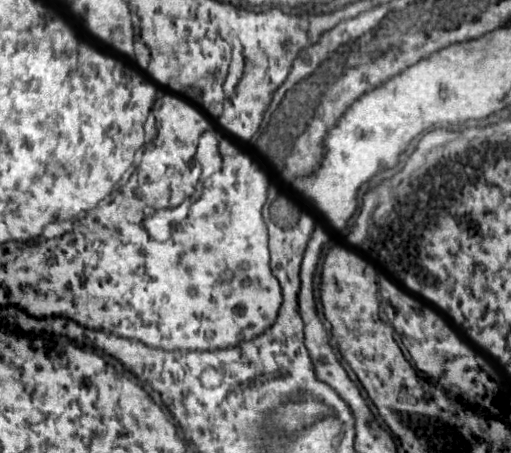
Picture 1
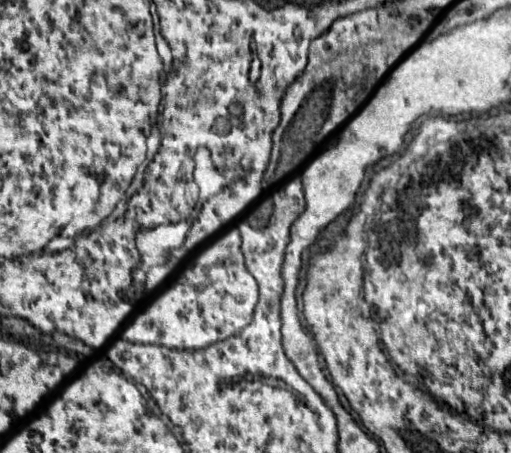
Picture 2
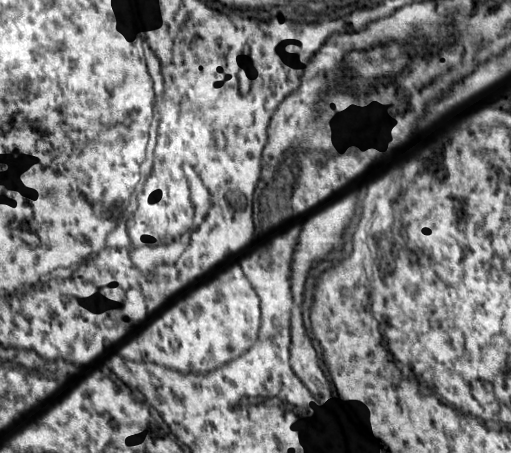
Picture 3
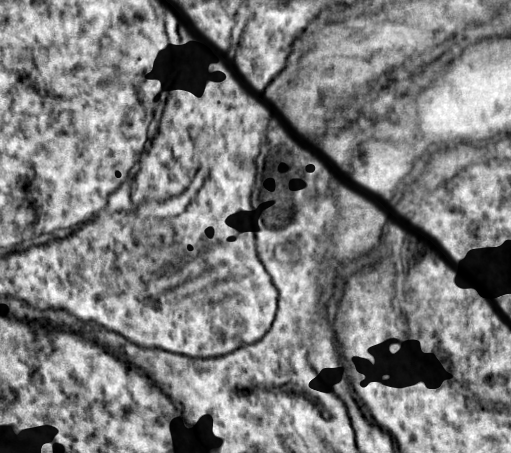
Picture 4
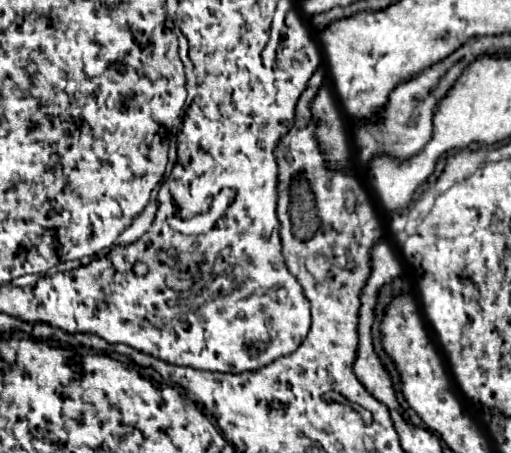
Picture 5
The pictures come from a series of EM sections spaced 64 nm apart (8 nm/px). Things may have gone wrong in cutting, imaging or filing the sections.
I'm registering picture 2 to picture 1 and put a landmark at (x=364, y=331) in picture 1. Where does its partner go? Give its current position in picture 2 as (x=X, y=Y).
(x=342, y=333)

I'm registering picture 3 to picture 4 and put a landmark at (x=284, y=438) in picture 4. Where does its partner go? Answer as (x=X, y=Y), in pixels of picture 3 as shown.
(x=278, y=451)

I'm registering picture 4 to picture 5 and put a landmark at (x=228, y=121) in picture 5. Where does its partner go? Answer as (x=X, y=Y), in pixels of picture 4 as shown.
(x=209, y=101)

